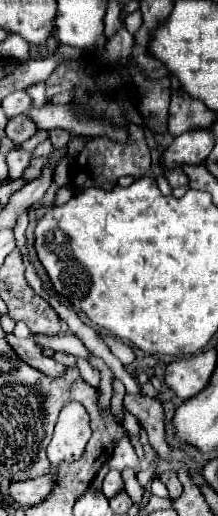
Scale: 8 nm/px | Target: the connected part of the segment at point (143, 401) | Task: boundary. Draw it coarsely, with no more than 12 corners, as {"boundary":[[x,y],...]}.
{"boundary":[[125,394],[123,406],[139,418],[151,446],[165,460],[165,444],[163,408],[147,396]]}

